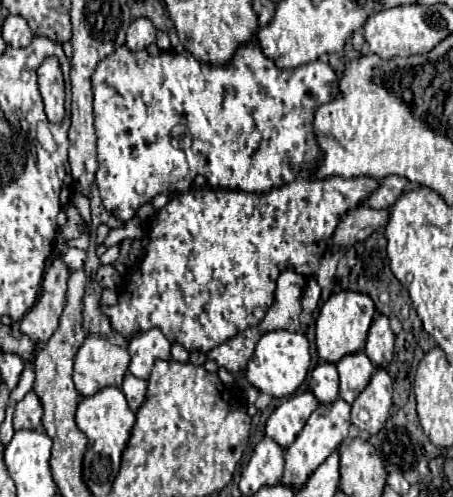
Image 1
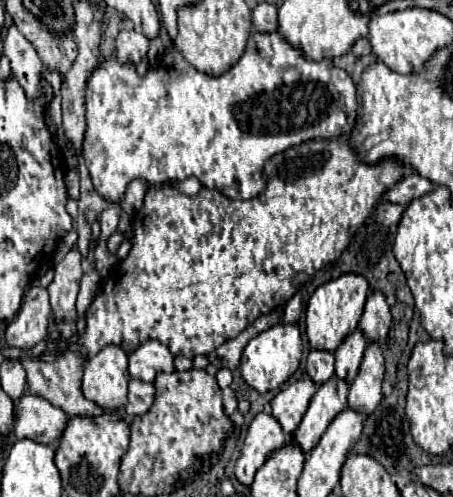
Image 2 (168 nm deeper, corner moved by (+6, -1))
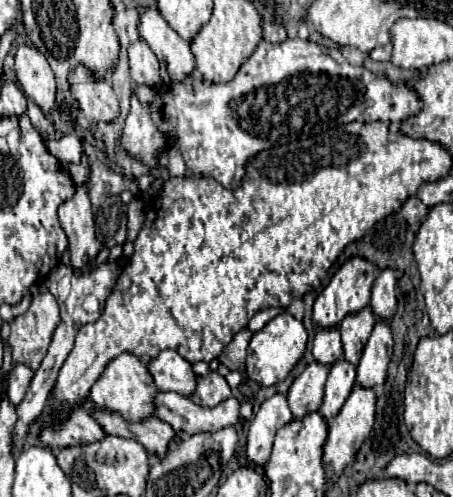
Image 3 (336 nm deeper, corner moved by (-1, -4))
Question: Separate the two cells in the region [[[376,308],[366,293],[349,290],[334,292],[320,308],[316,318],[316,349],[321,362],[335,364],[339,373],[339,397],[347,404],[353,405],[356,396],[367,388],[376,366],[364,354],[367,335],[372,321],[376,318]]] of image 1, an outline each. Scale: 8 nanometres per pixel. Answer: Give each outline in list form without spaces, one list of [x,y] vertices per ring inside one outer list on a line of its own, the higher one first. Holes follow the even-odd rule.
[[[349,290],[334,292],[323,303],[316,318],[316,349],[320,361],[336,365],[345,356],[364,352],[369,328],[376,316],[375,305],[366,293]]]
[[[359,352],[341,358],[336,367],[340,378],[338,398],[353,405],[356,396],[359,396],[359,393],[367,388],[376,366],[371,363],[364,352]]]

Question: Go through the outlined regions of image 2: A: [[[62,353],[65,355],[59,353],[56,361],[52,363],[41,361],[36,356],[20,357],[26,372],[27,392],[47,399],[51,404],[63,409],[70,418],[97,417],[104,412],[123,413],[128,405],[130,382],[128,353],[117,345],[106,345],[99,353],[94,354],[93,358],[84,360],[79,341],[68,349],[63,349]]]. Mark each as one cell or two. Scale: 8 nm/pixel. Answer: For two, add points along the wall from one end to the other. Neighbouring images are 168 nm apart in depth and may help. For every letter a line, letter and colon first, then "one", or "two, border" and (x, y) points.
A: two, border (84, 360), (81, 369), (81, 392), (106, 411)

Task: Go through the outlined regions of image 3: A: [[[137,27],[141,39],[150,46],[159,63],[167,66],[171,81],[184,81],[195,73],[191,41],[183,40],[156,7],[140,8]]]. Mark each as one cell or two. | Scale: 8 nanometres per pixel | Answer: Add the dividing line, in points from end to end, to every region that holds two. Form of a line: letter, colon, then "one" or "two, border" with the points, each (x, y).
A: one

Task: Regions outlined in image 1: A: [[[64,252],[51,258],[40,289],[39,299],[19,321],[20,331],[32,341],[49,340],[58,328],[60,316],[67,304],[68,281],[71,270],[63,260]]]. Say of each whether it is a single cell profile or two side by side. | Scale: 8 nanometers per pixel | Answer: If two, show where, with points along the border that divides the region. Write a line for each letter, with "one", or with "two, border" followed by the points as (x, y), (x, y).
A: one

